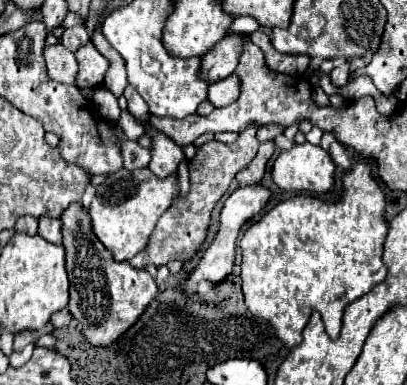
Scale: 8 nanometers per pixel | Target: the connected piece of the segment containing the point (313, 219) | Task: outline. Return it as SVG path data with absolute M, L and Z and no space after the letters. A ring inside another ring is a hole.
M356 161L354 167L344 175L344 193L336 205L326 205L318 197L296 195L288 201L272 207L258 223L248 227L240 241L242 249L242 291L244 303L254 317L268 321L274 327L274 335L292 349L302 341L302 329L310 319L310 311L322 315L326 333L330 339L340 335L344 307L386 277L386 267L382 263L382 243L386 239L384 221L384 187L372 175L372 163Z

